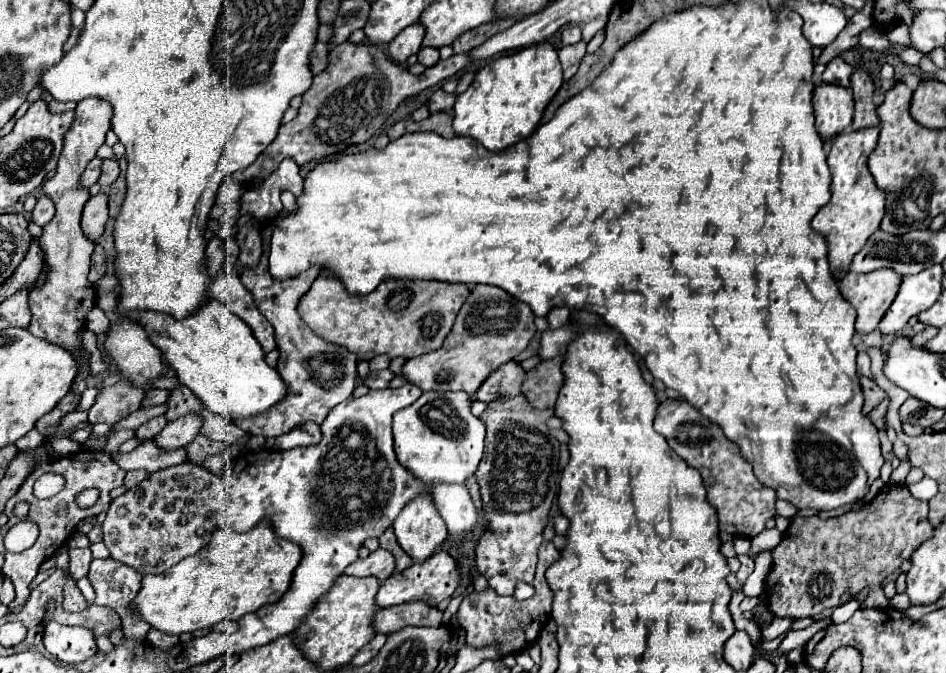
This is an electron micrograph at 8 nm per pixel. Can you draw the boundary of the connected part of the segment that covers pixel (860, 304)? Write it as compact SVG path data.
M881 268L869 274L853 274L847 272L845 278L839 282L839 290L845 300L853 304L857 310L857 332L873 332L881 322L885 310L893 304L897 296L901 274L889 268Z

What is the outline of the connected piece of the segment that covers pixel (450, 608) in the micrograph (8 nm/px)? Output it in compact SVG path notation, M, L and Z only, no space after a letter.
M469 585L466 588L465 592L463 592L457 598L453 598L450 601L449 605L444 610L443 622L442 622L443 625L447 625L450 623L450 619L451 619L452 615L454 615L457 612L457 610L458 610L462 600L464 599L464 597L467 596L473 590L472 587L473 587L473 585Z

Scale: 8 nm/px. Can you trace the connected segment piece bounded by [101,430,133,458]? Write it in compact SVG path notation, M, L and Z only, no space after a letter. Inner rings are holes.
M119 430L117 434L113 434L113 436L107 438L107 442L105 442L105 446L103 446L101 450L107 452L107 454L111 454L111 458L113 458L113 456L117 454L119 446L121 446L125 440L129 440L129 438L133 438L133 430Z

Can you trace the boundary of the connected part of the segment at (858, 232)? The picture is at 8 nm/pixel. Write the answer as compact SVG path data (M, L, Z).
M865 128L853 132L841 132L827 156L831 170L831 200L815 214L811 228L825 236L829 246L829 264L831 270L849 268L853 256L865 246L867 238L879 228L881 218L885 216L885 192L877 190L873 176L867 168L867 158L875 150L879 138L879 128Z

